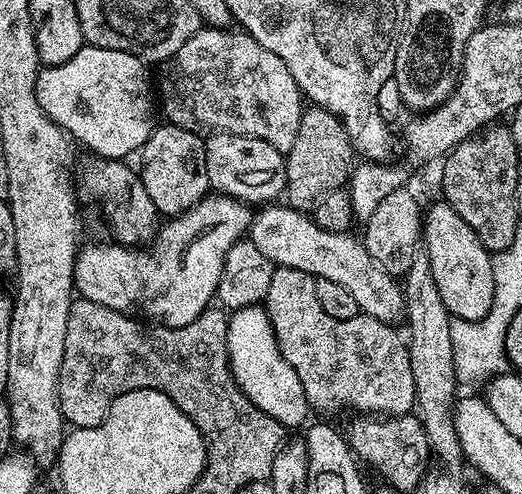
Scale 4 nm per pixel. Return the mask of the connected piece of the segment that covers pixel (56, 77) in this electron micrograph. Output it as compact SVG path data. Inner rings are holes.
M85 45L73 59L63 65L40 68L36 93L41 107L78 143L95 151L106 160L122 160L133 151L138 152L156 128L153 87L146 62L129 52L113 51Z

